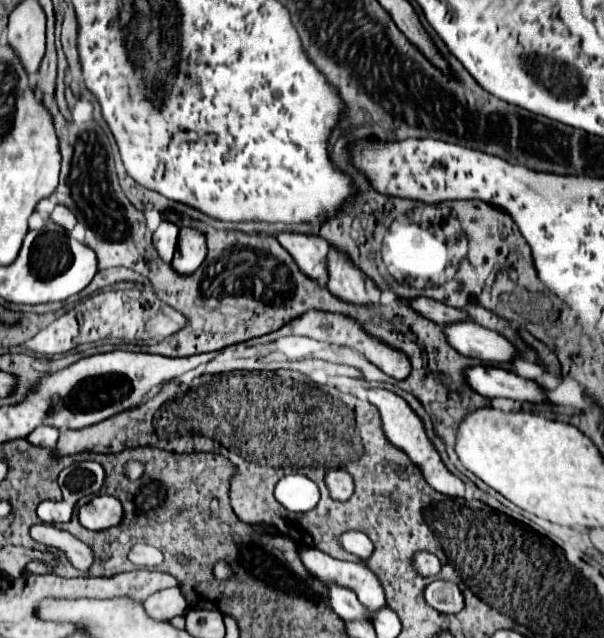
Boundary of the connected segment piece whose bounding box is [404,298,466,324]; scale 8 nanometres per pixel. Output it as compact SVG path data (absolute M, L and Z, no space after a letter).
M412 298L412 300L404 300L412 310L416 310L418 314L430 318L436 324L450 324L456 320L466 320L466 314L458 308L450 308L442 302L430 300L430 298Z

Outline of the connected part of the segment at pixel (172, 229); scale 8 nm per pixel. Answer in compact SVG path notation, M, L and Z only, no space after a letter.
M162 222L152 236L154 248L156 248L160 260L166 264L172 260L172 254L176 250L176 238L178 238L178 226L170 224L170 222Z

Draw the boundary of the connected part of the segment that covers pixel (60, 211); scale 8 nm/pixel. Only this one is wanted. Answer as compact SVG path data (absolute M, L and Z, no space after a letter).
M56 206L54 212L50 214L50 220L52 220L54 224L62 226L62 228L68 228L68 232L76 226L76 218L74 218L74 214L72 214L66 206Z

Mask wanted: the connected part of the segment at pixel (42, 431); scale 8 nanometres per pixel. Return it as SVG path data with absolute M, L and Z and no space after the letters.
M38 426L34 432L30 432L28 442L36 444L36 446L44 446L44 448L56 448L60 430L58 428L50 428L50 426Z

